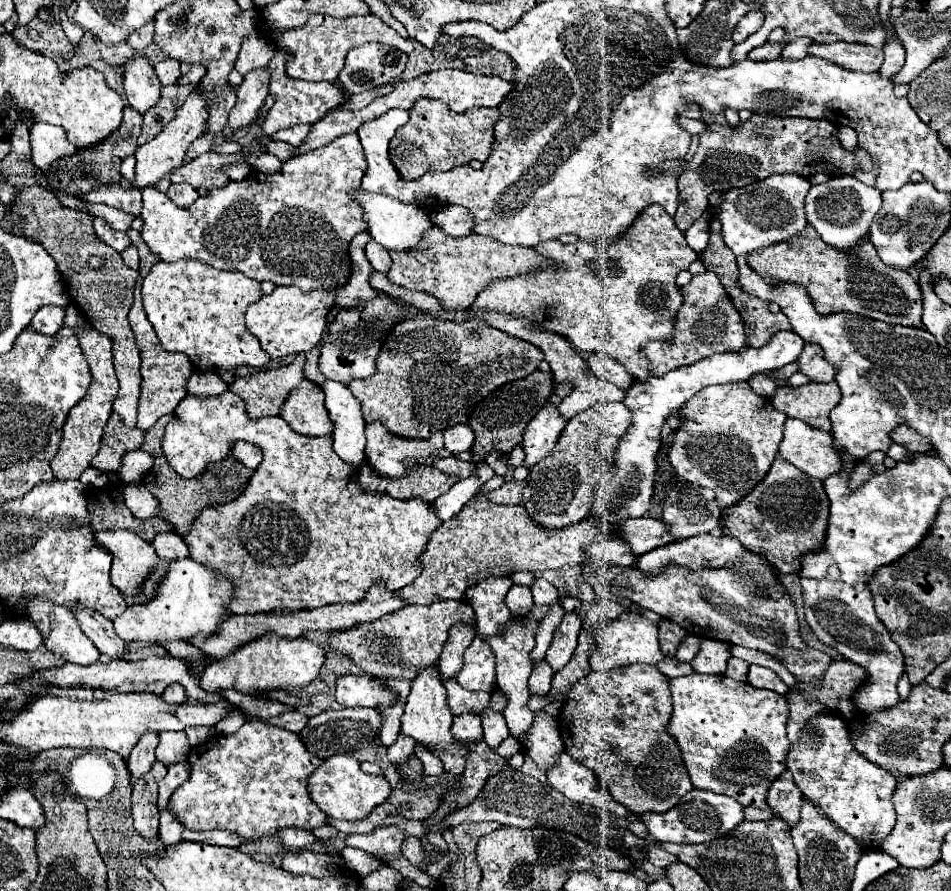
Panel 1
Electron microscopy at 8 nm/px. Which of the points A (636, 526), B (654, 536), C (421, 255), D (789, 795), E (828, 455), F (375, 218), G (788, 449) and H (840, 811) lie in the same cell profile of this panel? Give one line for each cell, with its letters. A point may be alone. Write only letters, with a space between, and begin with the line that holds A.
A B
C
D
E G
F
H

